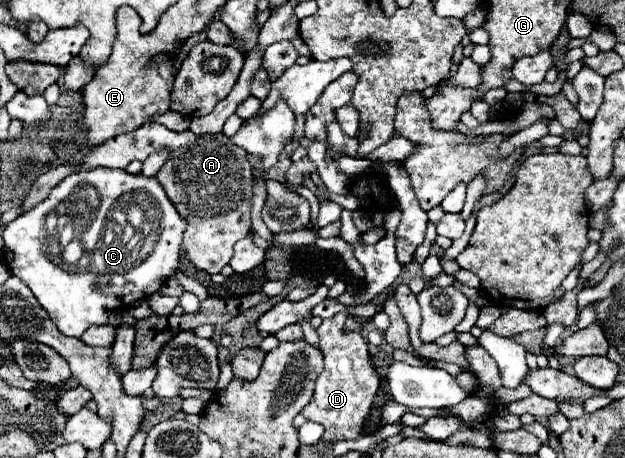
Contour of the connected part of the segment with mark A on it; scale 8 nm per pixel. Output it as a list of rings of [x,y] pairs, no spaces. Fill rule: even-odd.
[[[145,122],[133,132],[125,132],[109,138],[87,152],[85,160],[71,166],[61,164],[41,174],[31,186],[27,198],[21,202],[21,210],[31,210],[49,196],[49,192],[73,172],[88,171],[97,166],[125,168],[127,158],[145,160],[151,152],[167,148],[167,162],[161,166],[157,180],[165,188],[169,200],[177,208],[179,216],[187,220],[181,252],[199,270],[217,274],[231,260],[231,252],[237,240],[245,238],[251,230],[251,198],[253,198],[253,174],[247,162],[247,152],[231,142],[225,134],[195,134],[191,130],[173,132],[157,122]]]

